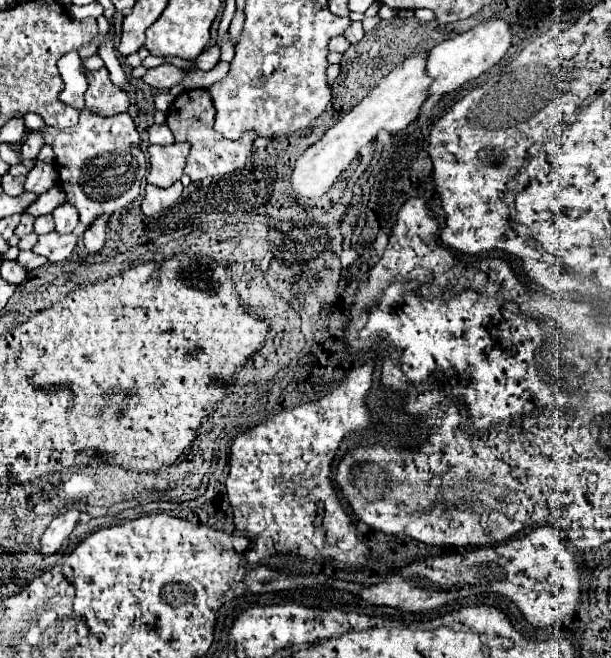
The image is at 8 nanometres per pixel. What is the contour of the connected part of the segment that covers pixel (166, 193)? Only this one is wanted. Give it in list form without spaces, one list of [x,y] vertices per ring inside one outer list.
[[[176,181],[172,187],[168,189],[158,189],[152,185],[146,185],[146,195],[142,199],[142,211],[144,215],[154,215],[160,213],[162,209],[170,207],[182,193],[182,183]]]

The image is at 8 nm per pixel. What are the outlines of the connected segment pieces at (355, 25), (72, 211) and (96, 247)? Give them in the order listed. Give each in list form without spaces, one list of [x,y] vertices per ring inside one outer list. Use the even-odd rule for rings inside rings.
[[[352,21],[350,27],[344,31],[344,37],[350,41],[350,43],[358,43],[364,35],[364,29],[362,29],[362,23],[360,21]]]
[[[64,203],[60,207],[54,209],[54,221],[56,221],[56,227],[54,231],[56,233],[72,233],[76,227],[78,227],[78,215],[76,215],[76,207],[72,207],[70,203]]]
[[[108,215],[98,217],[96,221],[92,221],[84,233],[84,247],[92,253],[100,251],[106,243],[106,225],[108,225]]]

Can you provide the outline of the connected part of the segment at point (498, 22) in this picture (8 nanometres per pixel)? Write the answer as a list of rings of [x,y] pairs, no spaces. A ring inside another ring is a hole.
[[[488,19],[488,21],[482,21],[476,27],[468,29],[466,33],[458,33],[452,39],[438,43],[430,51],[428,65],[426,65],[428,75],[434,79],[432,87],[430,87],[430,95],[442,97],[442,95],[458,89],[466,81],[480,77],[484,71],[494,67],[506,55],[510,41],[512,41],[510,23],[504,19]]]

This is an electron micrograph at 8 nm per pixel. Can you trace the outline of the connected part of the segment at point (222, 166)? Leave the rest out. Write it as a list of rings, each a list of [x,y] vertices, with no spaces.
[[[192,89],[192,91],[180,93],[168,109],[166,125],[174,133],[174,139],[190,143],[190,155],[186,157],[184,173],[192,181],[200,181],[200,179],[206,179],[212,175],[232,173],[236,169],[250,165],[250,155],[252,155],[250,147],[252,147],[256,135],[248,133],[240,141],[228,141],[220,133],[214,131],[214,115],[216,115],[216,111],[212,111],[212,99],[206,89]]]

